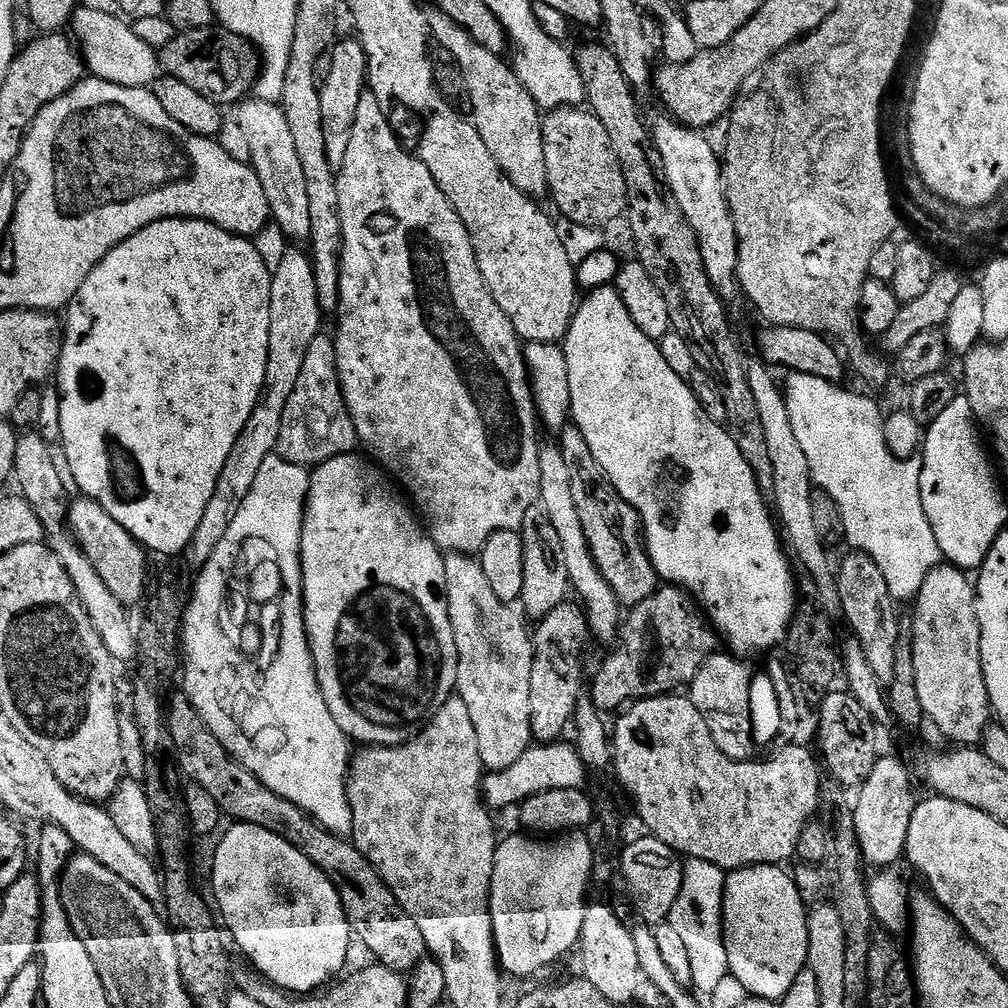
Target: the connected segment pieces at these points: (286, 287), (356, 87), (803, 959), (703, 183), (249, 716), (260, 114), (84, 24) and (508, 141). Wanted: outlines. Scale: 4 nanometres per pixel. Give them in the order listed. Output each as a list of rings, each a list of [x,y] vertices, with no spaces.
[[[300,246],[292,249],[274,264],[270,290],[270,350],[271,352],[306,352],[314,338],[321,335],[322,313],[315,286],[315,266],[312,257]]]
[[[341,39],[332,48],[330,52],[332,65],[328,68],[328,81],[324,80],[320,88],[326,154],[329,155],[330,162],[335,166],[338,166],[346,158],[346,150],[350,147],[350,138],[354,130],[354,120],[358,114],[358,102],[364,97],[368,83],[366,50],[361,46],[359,39],[351,39]]]
[[[755,864],[749,868],[737,868],[727,873],[728,881],[722,885],[724,894],[724,945],[726,946],[726,958],[728,959],[728,971],[731,979],[737,980],[745,988],[747,995],[762,1000],[781,1000],[788,993],[790,986],[798,978],[798,974],[805,971],[808,962],[808,912],[802,898],[798,898],[798,886],[794,886],[791,875],[783,872],[783,867],[774,864]]]
[[[662,116],[651,127],[653,144],[662,158],[666,186],[676,197],[686,220],[690,222],[702,250],[706,274],[721,297],[738,292],[740,244],[736,222],[727,200],[723,165],[717,149],[697,129],[687,128],[669,116]]]
[[[278,454],[266,458],[262,462],[262,470],[258,470],[258,478],[254,478],[254,486],[250,486],[250,494],[246,494],[246,502],[234,514],[234,522],[230,522],[230,530],[222,537],[222,542],[214,550],[214,554],[205,562],[204,567],[199,569],[194,580],[192,599],[188,601],[188,609],[184,615],[184,630],[182,633],[182,680],[184,676],[183,695],[190,698],[194,710],[206,722],[206,726],[222,742],[222,746],[227,752],[237,760],[238,763],[254,778],[258,778],[274,794],[286,798],[286,802],[294,802],[302,811],[307,812],[316,823],[321,824],[326,831],[335,836],[345,838],[352,835],[352,815],[350,814],[350,802],[348,801],[348,766],[350,763],[350,741],[345,736],[343,730],[334,722],[334,714],[330,714],[330,706],[326,706],[326,698],[322,698],[322,690],[318,686],[316,677],[316,667],[314,658],[308,642],[302,642],[300,638],[300,648],[292,640],[284,640],[282,646],[282,618],[284,616],[284,580],[302,580],[302,566],[300,565],[300,543],[302,542],[302,526],[304,525],[304,507],[308,504],[308,481],[310,472],[303,464],[286,462]]]
[[[248,98],[239,105],[240,132],[248,143],[252,169],[266,190],[266,200],[272,210],[272,220],[292,242],[308,242],[311,238],[309,195],[306,194],[306,179],[302,172],[301,159],[294,146],[287,114],[279,103]]]
[[[81,6],[72,16],[70,32],[84,57],[87,71],[95,79],[137,90],[151,89],[162,75],[160,58],[157,49],[152,49],[132,28],[135,27],[131,23],[117,16]]]
[[[432,6],[426,12],[428,31],[431,39],[436,40],[456,59],[460,67],[460,76],[464,79],[464,88],[468,91],[468,100],[472,103],[470,119],[475,124],[482,142],[486,142],[486,150],[498,162],[502,171],[509,174],[516,172],[537,172],[546,170],[546,150],[542,142],[542,109],[536,105],[534,98],[522,86],[516,76],[515,67],[507,64],[504,56],[486,50],[454,18],[447,16],[439,8]]]

